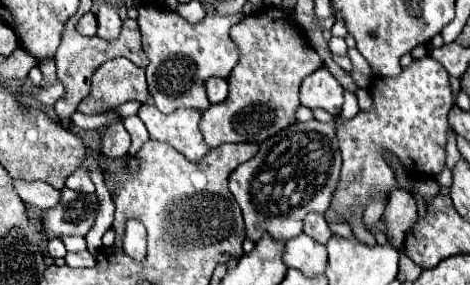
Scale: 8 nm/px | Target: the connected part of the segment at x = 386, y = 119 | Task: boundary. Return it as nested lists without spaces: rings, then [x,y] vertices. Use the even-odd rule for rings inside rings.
[[[425,56],[413,60],[411,66],[403,68],[403,72],[395,78],[373,76],[371,82],[369,92],[373,106],[369,110],[359,110],[355,118],[337,128],[343,166],[329,208],[347,224],[351,224],[353,210],[365,210],[377,194],[387,200],[391,190],[399,188],[395,170],[385,160],[385,154],[395,156],[407,172],[437,176],[445,168],[445,144],[449,132],[447,114],[453,106],[445,68],[431,56]]]

